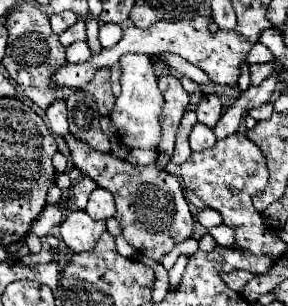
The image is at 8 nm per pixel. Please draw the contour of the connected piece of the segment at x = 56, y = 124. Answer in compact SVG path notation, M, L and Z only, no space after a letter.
M57 99L55 103L51 103L51 107L47 109L47 119L49 119L49 129L57 135L65 135L67 129L67 109L65 109L65 101Z

